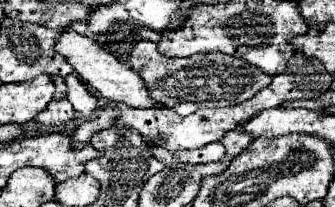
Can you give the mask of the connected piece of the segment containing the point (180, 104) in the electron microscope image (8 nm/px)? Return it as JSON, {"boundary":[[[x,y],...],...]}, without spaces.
{"boundary":[[[138,41],[130,57],[132,69],[144,79],[154,101],[164,103],[180,115],[190,115],[200,107],[232,107],[270,85],[272,77],[248,61],[242,61],[224,53],[198,53],[198,57],[166,57],[158,53],[158,45],[152,41]]]}

